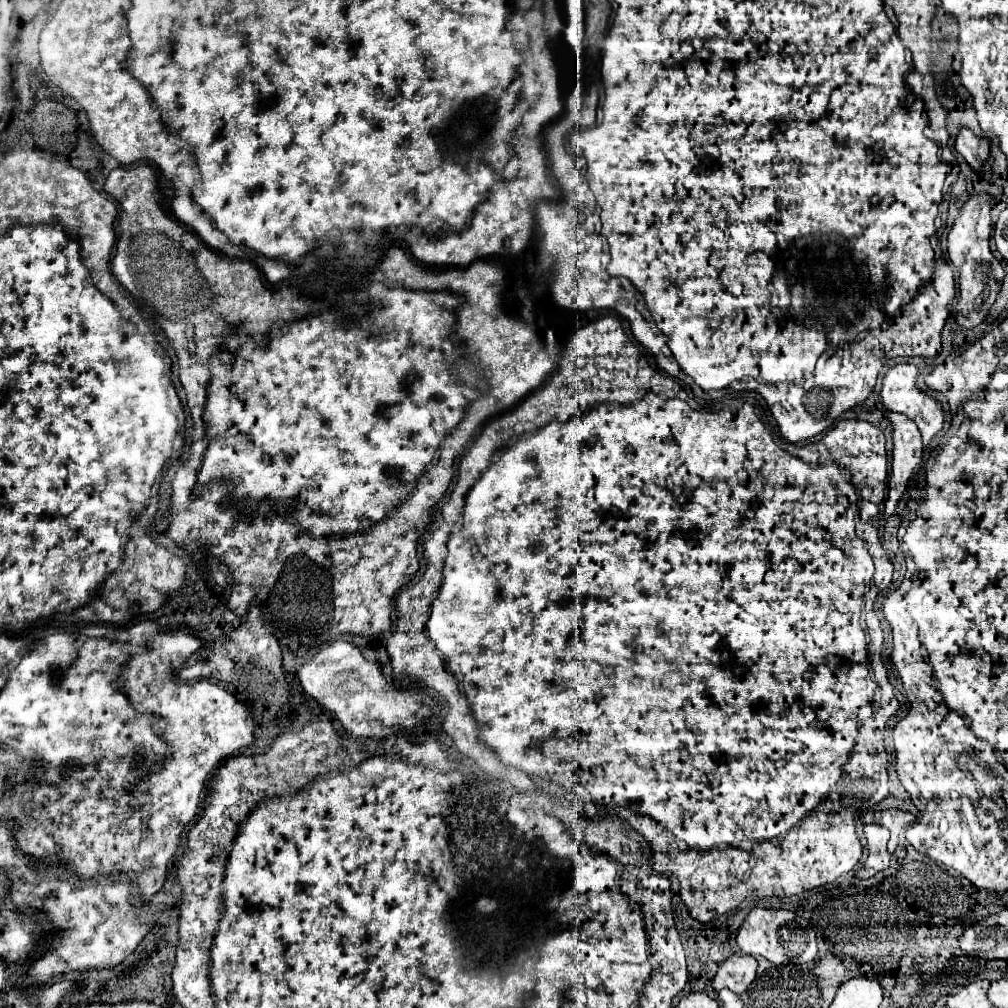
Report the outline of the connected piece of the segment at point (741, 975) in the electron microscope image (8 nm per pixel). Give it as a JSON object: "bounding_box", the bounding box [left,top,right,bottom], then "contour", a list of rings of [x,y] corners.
{"bounding_box":[712,954,756,994],"contour":[[[734,954],[730,956],[716,972],[714,980],[712,980],[712,988],[718,992],[722,988],[732,990],[734,994],[742,994],[748,990],[748,986],[754,982],[756,978],[756,960],[752,956],[744,956],[744,954]]]}

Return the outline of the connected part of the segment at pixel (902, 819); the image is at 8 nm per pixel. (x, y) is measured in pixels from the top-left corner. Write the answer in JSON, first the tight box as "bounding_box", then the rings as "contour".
{"bounding_box":[879,808,916,853],"contour":[[[899,808],[886,809],[881,812],[879,823],[890,831],[890,841],[887,848],[893,853],[900,842],[904,842],[906,830],[916,822],[916,817],[910,812]]]}

